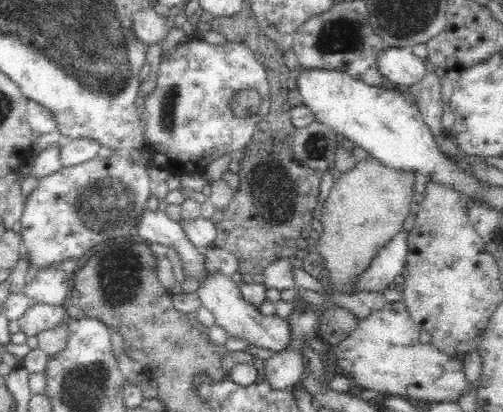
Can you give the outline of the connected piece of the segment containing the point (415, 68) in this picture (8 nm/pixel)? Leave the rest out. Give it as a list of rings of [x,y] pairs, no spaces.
[[[386,47],[377,61],[382,76],[397,89],[407,89],[416,84],[429,69],[429,64],[416,57],[410,47]]]

